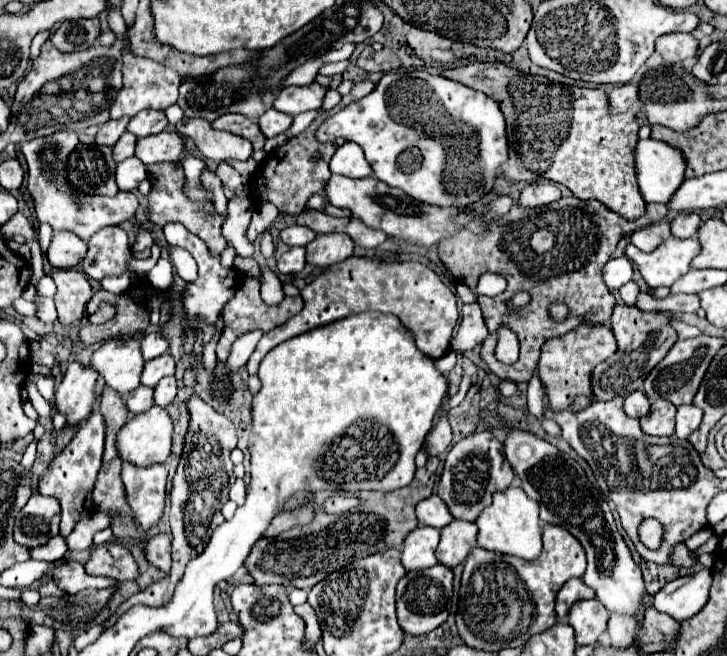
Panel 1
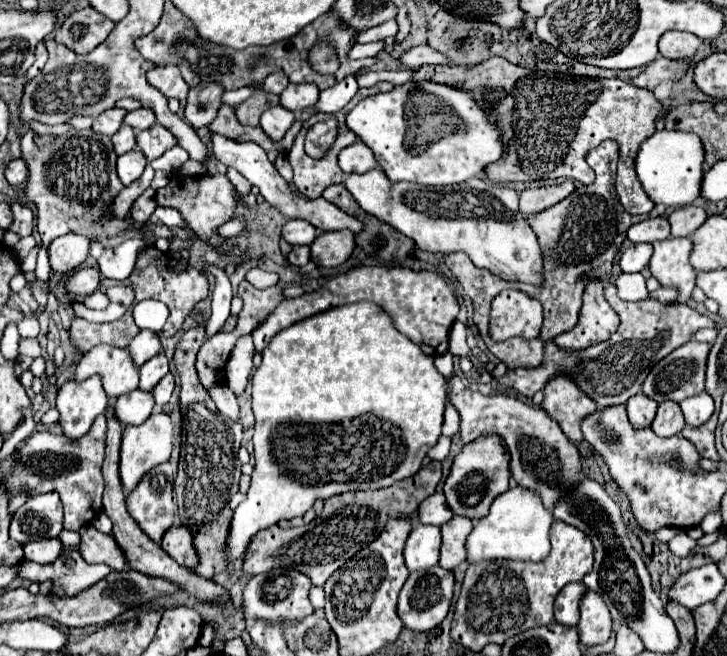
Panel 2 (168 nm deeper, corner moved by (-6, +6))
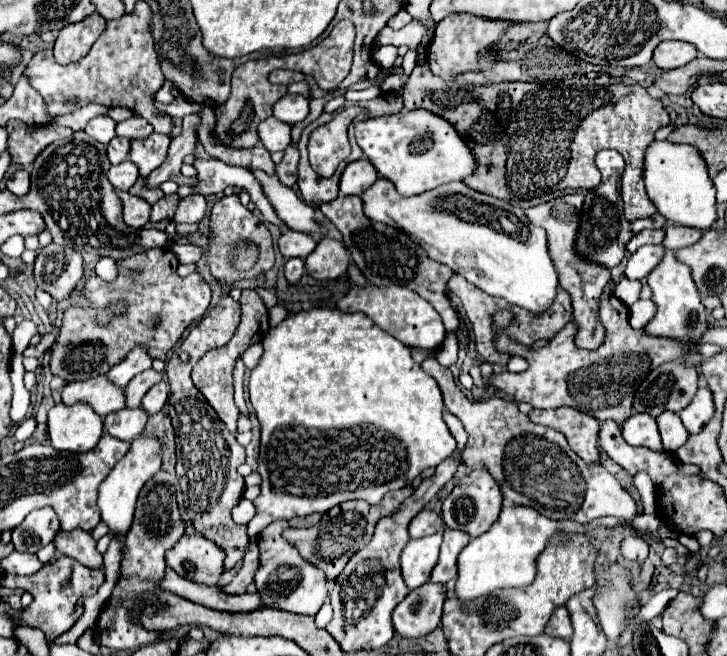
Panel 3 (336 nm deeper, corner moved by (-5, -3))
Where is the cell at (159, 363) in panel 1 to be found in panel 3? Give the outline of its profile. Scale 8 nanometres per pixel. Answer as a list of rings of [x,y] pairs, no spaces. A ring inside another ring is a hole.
[[[153,368],[137,374],[137,376],[131,380],[131,384],[127,384],[127,388],[125,388],[125,390],[127,390],[127,392],[125,392],[125,394],[127,394],[127,406],[129,406],[129,408],[139,408],[143,396],[147,394],[147,390],[149,390],[151,386],[159,384],[161,380],[163,380],[163,372],[157,372],[157,370],[153,370]]]

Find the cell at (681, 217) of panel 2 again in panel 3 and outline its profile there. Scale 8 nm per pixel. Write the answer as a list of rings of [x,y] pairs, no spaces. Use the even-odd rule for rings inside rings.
[[[671,224],[665,228],[665,240],[663,240],[663,246],[669,248],[669,250],[679,250],[679,248],[685,248],[685,246],[691,246],[695,244],[703,232],[697,230],[697,228],[687,228],[687,226],[679,226],[679,224]]]

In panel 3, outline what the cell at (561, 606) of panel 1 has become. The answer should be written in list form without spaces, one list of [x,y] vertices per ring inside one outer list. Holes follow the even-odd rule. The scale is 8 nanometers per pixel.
[[[557,608],[553,614],[551,614],[551,620],[545,628],[545,634],[549,636],[557,636],[557,638],[563,638],[563,640],[571,640],[573,636],[573,628],[571,628],[571,616],[567,612],[567,608]]]

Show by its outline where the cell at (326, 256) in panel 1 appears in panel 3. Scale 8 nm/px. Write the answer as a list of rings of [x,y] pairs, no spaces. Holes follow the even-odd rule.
[[[325,236],[305,258],[307,272],[317,280],[337,280],[347,272],[351,258],[341,240]]]

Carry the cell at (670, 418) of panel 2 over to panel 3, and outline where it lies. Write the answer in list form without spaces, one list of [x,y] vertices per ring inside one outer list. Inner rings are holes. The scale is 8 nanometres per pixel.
[[[663,412],[657,416],[659,432],[661,432],[661,442],[667,452],[675,452],[685,440],[687,440],[687,430],[675,412]]]

